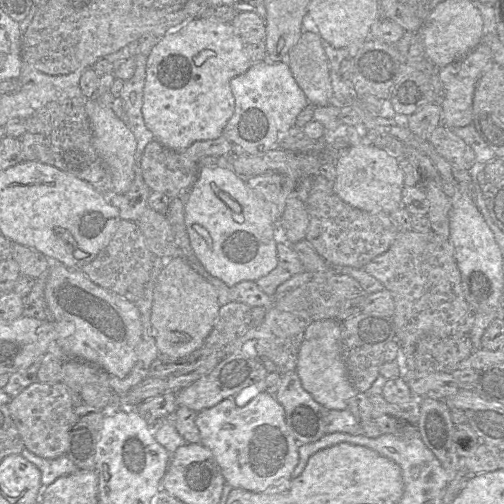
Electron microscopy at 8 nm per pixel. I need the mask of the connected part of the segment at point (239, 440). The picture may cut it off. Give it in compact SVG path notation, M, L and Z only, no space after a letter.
M260 392L246 405L239 407L233 398L227 398L211 408L197 412L195 424L199 430L200 443L208 448L220 469L225 483L232 488L250 492L264 492L278 481L289 481L299 461L299 443L291 435L283 406L273 395Z

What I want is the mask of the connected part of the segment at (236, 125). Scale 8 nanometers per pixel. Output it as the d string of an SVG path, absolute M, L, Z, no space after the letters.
M265 59L252 63L245 73L231 79L230 88L235 98L235 111L226 124L222 135L232 144L239 145L248 155L256 156L278 148L286 133L295 125L300 112L309 104L286 61L269 62Z

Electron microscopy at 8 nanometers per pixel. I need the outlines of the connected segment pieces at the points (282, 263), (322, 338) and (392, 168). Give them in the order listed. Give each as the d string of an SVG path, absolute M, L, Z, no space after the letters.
M277 243L277 257L277 266L266 276L255 281L268 296L273 296L277 287L290 277L305 271L304 265L289 243Z
M336 319L314 320L306 328L298 354L296 367L303 388L313 399L328 410L346 410L349 401L358 393L352 385L348 370L342 358L340 322Z
M353 145L335 163L333 191L350 206L369 213L390 212L402 206L404 173L399 158L373 145Z

